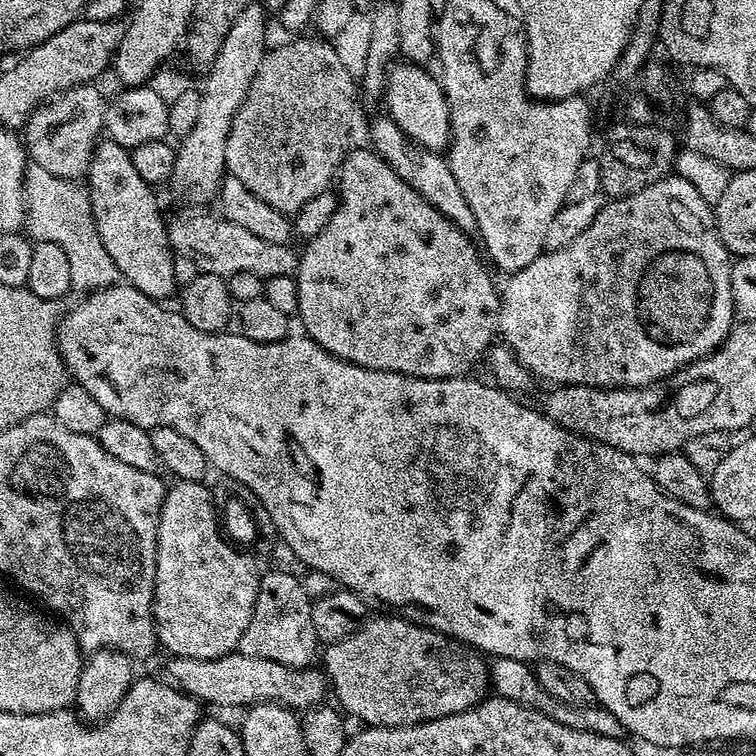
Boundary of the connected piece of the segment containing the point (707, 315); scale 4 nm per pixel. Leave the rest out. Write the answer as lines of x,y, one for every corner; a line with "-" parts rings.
683,178
667,180
632,198
605,203
602,214
598,214
598,219
591,224
590,230
586,230
586,234
582,234
582,238
578,238
578,242
570,242
566,250
545,252
542,258
538,258
538,262
534,262
534,266
519,273
510,292
510,324
513,324
511,327
516,336
529,351
536,354
542,362
546,362
557,374
565,372
568,376
581,376
584,382
625,384
631,380
648,380
651,376
671,373
675,364
683,365
699,357
701,352
727,334
736,316
736,299
732,289
733,267
732,251
728,249
726,242
722,242
722,234
718,230
716,204
708,200
706,194
702,194
702,190
694,186
694,182

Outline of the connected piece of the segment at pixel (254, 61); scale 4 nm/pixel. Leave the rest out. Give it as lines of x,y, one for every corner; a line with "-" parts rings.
249,2
246,10
238,14
234,26
230,26
230,34
222,41
222,50
218,50
218,58
214,58
212,65
206,69
208,76
202,83
202,107
198,110
198,123
190,134
182,137
178,144
176,161
174,162
174,174
172,175
171,187
176,187
176,192
184,200
196,204
192,206
208,206
211,200
215,201
220,194
220,187
224,184
226,169
226,142
230,138
230,126
242,106
246,102
246,94
250,94
250,86
254,82
254,74
258,74
258,66
262,66
262,58
267,54
270,41
268,41
268,16
263,3

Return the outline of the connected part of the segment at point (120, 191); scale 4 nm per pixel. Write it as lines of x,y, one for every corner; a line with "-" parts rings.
101,139
92,156
92,165
86,173
88,195
92,197
92,216
96,219
96,232
109,257
120,267
127,283
142,290
151,300
167,301
167,296
176,292
176,256
172,240
168,237
169,221
164,220
164,212
160,209
160,200
155,196
153,185
148,184
142,174
134,166
131,151
125,148
119,140

